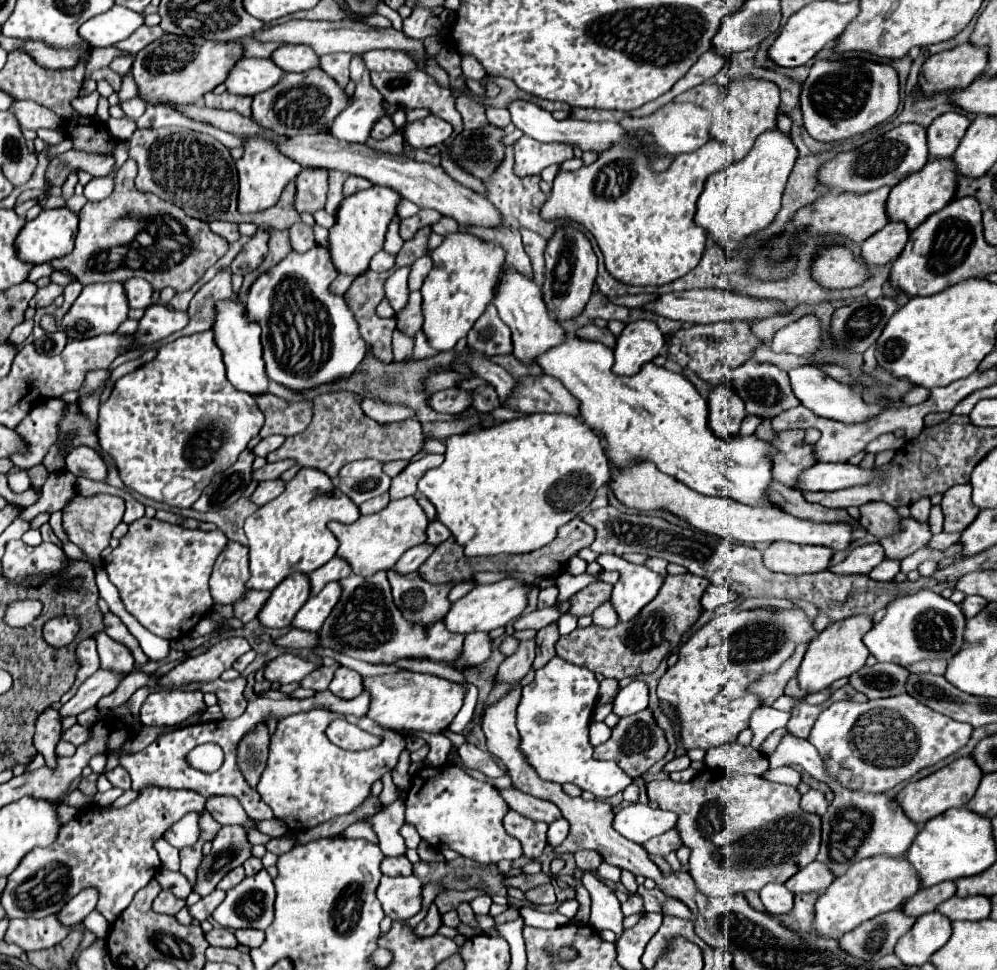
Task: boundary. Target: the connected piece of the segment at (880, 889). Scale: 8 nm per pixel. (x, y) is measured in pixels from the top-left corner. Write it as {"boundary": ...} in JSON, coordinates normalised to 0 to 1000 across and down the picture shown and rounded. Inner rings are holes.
{"boundary":[[[890,880],[868,885],[856,895],[852,895],[846,903],[838,905],[836,911],[821,924],[817,932],[817,961],[823,961],[823,965],[836,965],[836,963],[848,963],[860,957],[864,951],[878,946],[880,942],[892,940],[902,936],[912,924],[916,924],[924,915],[922,901],[908,885],[896,885]]]}

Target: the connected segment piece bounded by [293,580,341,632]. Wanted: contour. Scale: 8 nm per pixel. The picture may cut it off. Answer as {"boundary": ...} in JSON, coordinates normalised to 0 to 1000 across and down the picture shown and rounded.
{"boundary":[[[338,598],[330,600],[320,612],[310,614],[306,625],[298,631],[294,645],[308,652],[320,652],[326,637],[332,633],[334,625],[338,623],[340,614],[342,614],[342,602]]]}

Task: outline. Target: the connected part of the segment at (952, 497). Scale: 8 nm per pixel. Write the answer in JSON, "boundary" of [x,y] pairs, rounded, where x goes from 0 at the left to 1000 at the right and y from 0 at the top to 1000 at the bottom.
{"boundary":[[[964,499],[964,501],[952,503],[952,507],[948,507],[944,515],[944,526],[948,532],[946,548],[968,546],[982,530],[982,524],[974,518],[974,501]]]}

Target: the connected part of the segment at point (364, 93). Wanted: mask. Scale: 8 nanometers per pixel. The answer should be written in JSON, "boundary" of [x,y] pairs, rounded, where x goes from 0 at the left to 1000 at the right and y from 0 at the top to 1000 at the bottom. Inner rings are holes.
{"boundary":[[[356,56],[352,62],[352,80],[358,85],[358,103],[338,120],[338,124],[330,130],[330,138],[344,146],[366,146],[374,128],[386,120],[382,109],[384,99],[370,87],[370,72],[366,70],[362,56]]]}

